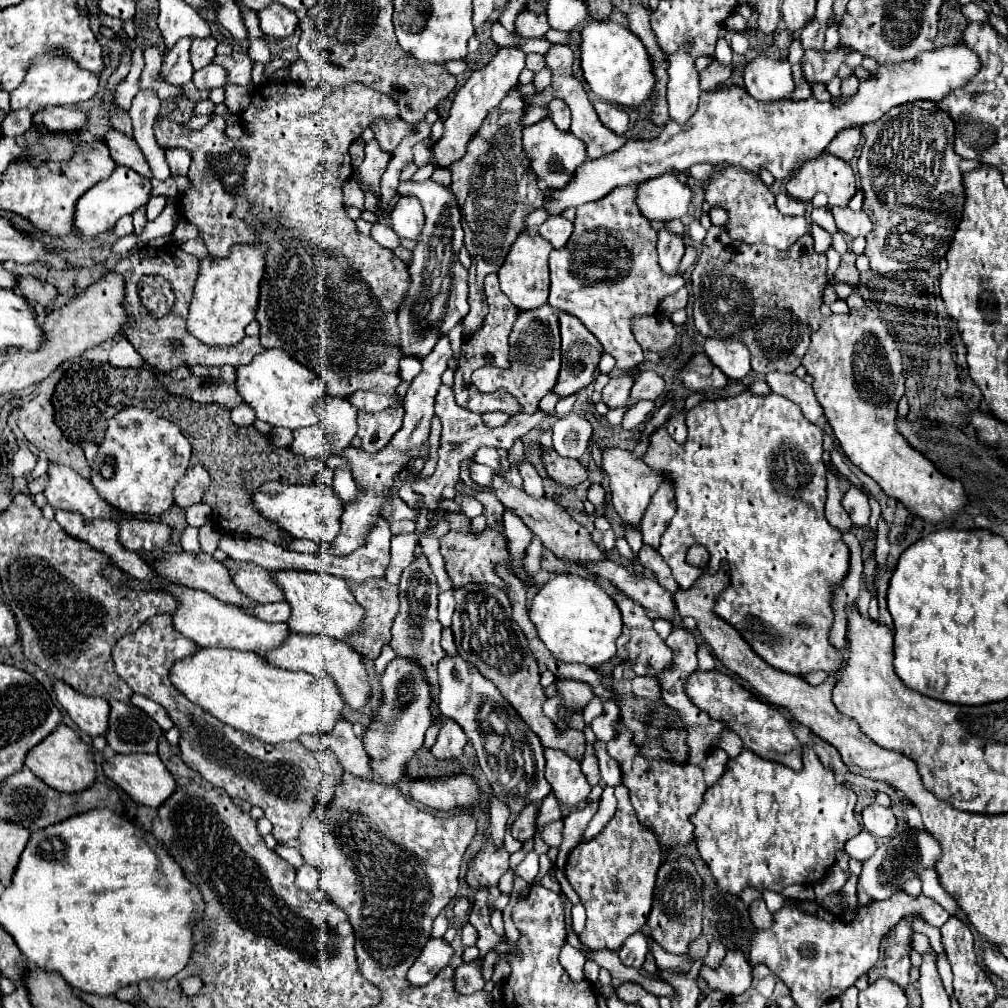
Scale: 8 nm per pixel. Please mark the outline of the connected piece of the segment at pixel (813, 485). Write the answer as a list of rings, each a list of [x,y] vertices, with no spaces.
[[[751,390],[741,392],[735,398],[727,398],[727,400],[703,400],[697,406],[693,406],[691,410],[687,410],[685,414],[685,424],[689,430],[687,442],[685,444],[677,444],[665,428],[659,428],[651,434],[649,438],[649,448],[643,456],[645,464],[649,464],[651,470],[665,474],[673,488],[675,488],[675,500],[677,500],[677,514],[673,516],[669,528],[665,530],[663,538],[661,538],[661,546],[659,546],[659,554],[665,558],[665,562],[671,566],[673,570],[673,578],[677,580],[677,584],[681,586],[681,590],[693,588],[695,580],[705,572],[703,568],[693,568],[689,564],[685,564],[685,554],[689,550],[689,546],[693,544],[701,544],[707,550],[711,550],[711,562],[707,568],[707,574],[715,574],[721,570],[721,566],[727,566],[727,574],[729,574],[729,586],[721,592],[721,596],[717,596],[715,604],[713,604],[713,612],[723,618],[727,624],[731,624],[741,636],[743,640],[773,668],[791,672],[795,676],[803,676],[807,672],[813,670],[825,670],[825,672],[837,672],[845,666],[843,662],[843,652],[837,652],[831,644],[829,644],[829,626],[833,624],[833,612],[829,608],[831,602],[831,588],[835,582],[843,580],[843,576],[847,574],[849,568],[849,548],[847,544],[841,540],[841,532],[837,528],[833,528],[825,516],[825,500],[827,500],[827,470],[823,464],[823,430],[815,424],[811,424],[799,410],[797,404],[789,402],[783,396],[777,394],[767,394],[767,396],[755,396]]]

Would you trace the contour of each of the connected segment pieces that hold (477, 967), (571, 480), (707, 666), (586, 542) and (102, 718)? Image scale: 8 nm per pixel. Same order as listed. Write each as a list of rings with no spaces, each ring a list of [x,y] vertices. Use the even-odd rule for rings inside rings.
[[[473,960],[469,964],[461,964],[459,968],[455,968],[453,986],[459,994],[475,994],[483,990],[485,982],[481,978],[481,962]]]
[[[541,446],[541,462],[547,470],[547,476],[555,480],[559,486],[575,488],[583,480],[587,480],[587,470],[577,462],[569,458],[561,458],[557,452]]]
[[[701,645],[698,647],[697,653],[697,661],[698,661],[698,669],[706,672],[709,670],[713,670],[715,667],[715,656],[708,651],[708,647],[705,645]]]
[[[493,474],[493,480],[489,484],[489,488],[493,490],[495,498],[507,508],[511,510],[513,514],[517,514],[525,526],[541,538],[543,546],[547,550],[551,550],[555,556],[559,558],[565,558],[567,562],[591,562],[591,560],[603,560],[603,552],[591,542],[587,530],[569,518],[567,510],[563,510],[559,504],[555,504],[553,500],[549,498],[531,498],[529,494],[525,494],[525,490],[521,488],[515,488],[513,484],[509,484],[501,474]]]
[[[53,680],[53,692],[55,692],[59,704],[71,716],[71,720],[85,734],[89,734],[89,736],[105,734],[107,718],[109,718],[109,702],[105,698],[85,696],[61,680]]]

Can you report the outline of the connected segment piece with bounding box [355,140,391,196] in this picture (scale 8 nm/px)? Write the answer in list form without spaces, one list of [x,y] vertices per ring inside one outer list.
[[[375,140],[365,142],[365,160],[359,164],[359,168],[355,168],[355,176],[359,178],[363,190],[369,190],[375,196],[379,196],[379,180],[389,160],[391,154],[385,154],[385,150],[381,150],[381,146],[377,146]]]

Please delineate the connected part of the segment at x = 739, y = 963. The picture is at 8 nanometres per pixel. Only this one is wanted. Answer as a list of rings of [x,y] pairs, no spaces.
[[[727,950],[717,970],[703,968],[703,980],[711,990],[719,990],[725,996],[743,994],[751,986],[751,966],[741,950]]]

